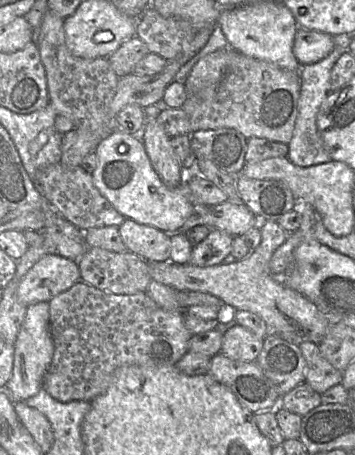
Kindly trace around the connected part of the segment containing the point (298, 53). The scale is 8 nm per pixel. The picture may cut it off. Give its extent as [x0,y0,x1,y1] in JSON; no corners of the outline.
[293,28,334,65]

